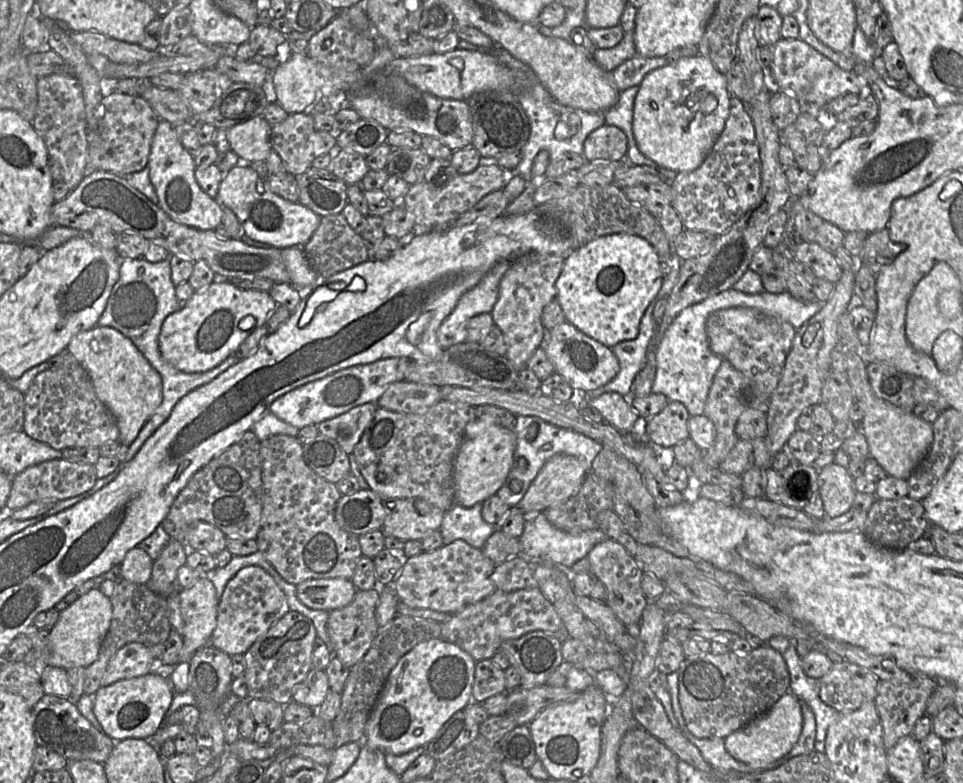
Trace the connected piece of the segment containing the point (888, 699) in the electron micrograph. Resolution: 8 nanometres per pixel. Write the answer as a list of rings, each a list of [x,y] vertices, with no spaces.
[[[907,672],[911,680],[878,680],[877,697],[874,700],[883,729],[883,743],[886,750],[897,741],[910,735],[919,718],[925,715],[926,706],[938,686],[937,680],[920,672]]]

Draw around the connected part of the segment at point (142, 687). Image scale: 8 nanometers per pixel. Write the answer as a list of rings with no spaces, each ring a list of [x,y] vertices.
[[[152,671],[143,676],[101,686],[95,695],[93,712],[102,731],[112,740],[151,739],[162,726],[175,693],[168,678]]]

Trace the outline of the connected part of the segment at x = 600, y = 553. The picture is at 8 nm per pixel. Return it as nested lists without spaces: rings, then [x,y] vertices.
[[[611,539],[596,544],[588,553],[587,558],[590,561],[590,574],[601,581],[606,588],[606,604],[625,626],[637,628],[648,600],[641,588],[644,572],[635,559],[623,545]]]

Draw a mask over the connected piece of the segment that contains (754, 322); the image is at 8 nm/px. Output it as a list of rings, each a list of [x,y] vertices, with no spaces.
[[[746,307],[715,311],[707,318],[705,327],[711,351],[729,361],[770,399],[780,381],[797,330],[780,318]]]

